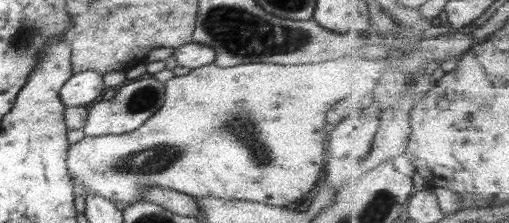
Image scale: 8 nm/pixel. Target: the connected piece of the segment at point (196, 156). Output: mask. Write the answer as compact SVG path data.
M326 61L316 65L272 65L268 63L246 63L232 67L221 68L216 65L206 65L198 69L190 70L181 77L172 77L163 83L164 103L162 107L151 115L142 125L139 125L133 132L120 135L84 136L78 142L70 144L66 155L65 165L74 183L74 191L78 194L98 194L108 201L122 201L136 203L140 201L139 191L146 186L158 186L173 189L189 195L190 197L215 197L227 200L251 201L266 205L282 207L300 199L304 193L310 191L318 183L319 175L324 175L327 158L326 152L326 131L329 131L328 123L331 123L330 114L337 111L346 97L354 97L357 94L365 93L367 72L362 69L359 63L348 61Z

